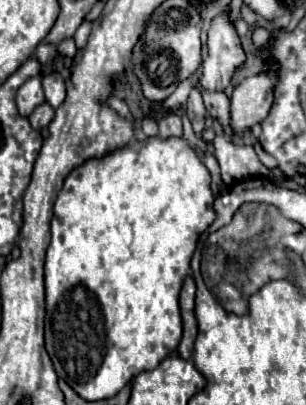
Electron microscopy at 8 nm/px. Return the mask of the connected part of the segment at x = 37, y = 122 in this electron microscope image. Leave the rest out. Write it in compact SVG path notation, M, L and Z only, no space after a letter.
M42 103L32 111L32 115L28 119L34 129L40 129L40 127L46 127L52 117L54 117L54 109L48 103Z

